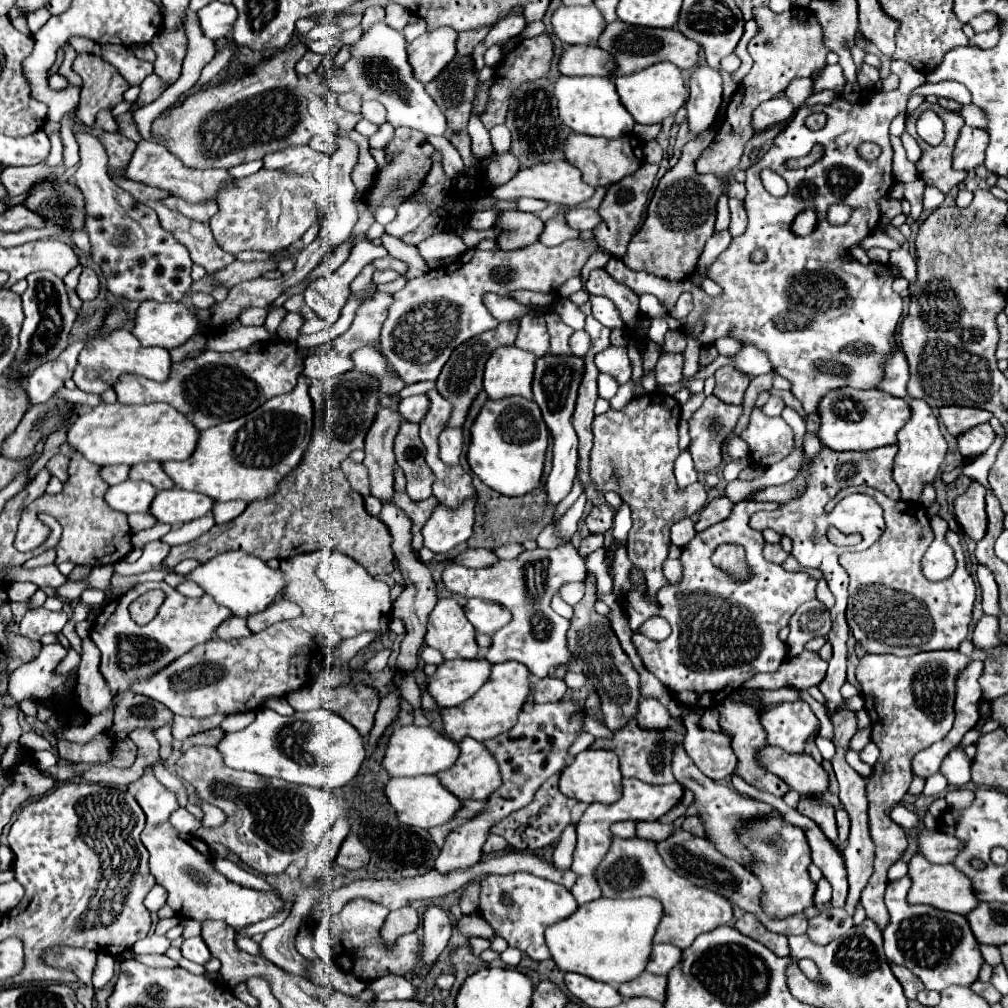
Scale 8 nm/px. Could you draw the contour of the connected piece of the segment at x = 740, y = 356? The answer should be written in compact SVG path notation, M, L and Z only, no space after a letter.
M741 346L741 350L735 356L717 356L709 366L705 366L707 374L703 374L703 368L701 368L701 370L697 370L695 376L707 376L709 378L723 366L735 366L737 370L747 372L751 376L771 372L771 362L769 362L767 354L763 354L763 350L759 350L757 346Z

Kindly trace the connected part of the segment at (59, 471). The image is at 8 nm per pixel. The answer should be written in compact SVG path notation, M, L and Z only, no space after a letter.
M57 454L57 456L49 458L49 462L47 462L45 468L47 468L53 476L57 476L61 482L65 482L65 480L67 480L67 466L69 466L69 456Z

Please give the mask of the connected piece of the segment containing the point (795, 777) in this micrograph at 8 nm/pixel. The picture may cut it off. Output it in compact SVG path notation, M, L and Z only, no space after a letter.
M767 744L757 752L757 762L767 772L787 782L789 791L782 799L790 807L793 792L801 796L823 796L827 790L827 772L809 754L791 754L787 750L779 750L779 746Z

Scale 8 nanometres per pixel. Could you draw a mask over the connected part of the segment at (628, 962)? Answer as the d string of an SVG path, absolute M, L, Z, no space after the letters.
M599 898L579 906L575 914L549 926L545 938L561 970L579 972L607 984L623 984L645 970L661 918L663 904L655 898Z

